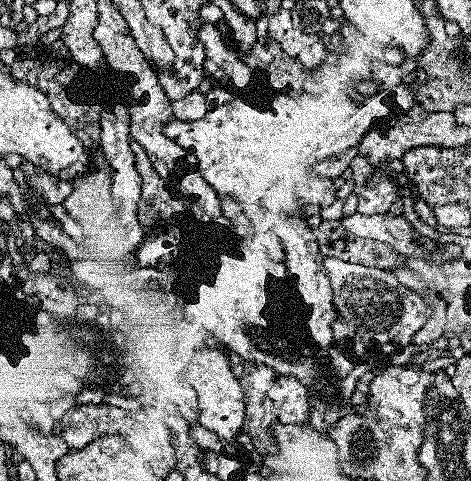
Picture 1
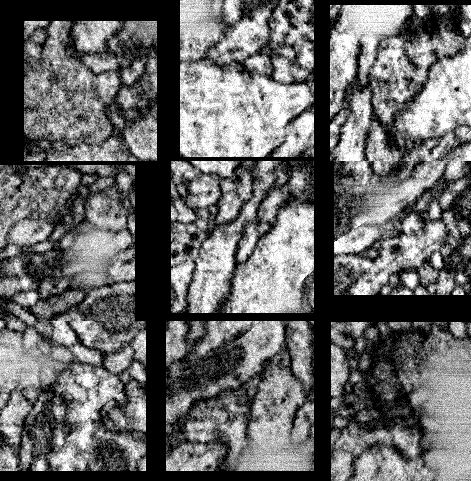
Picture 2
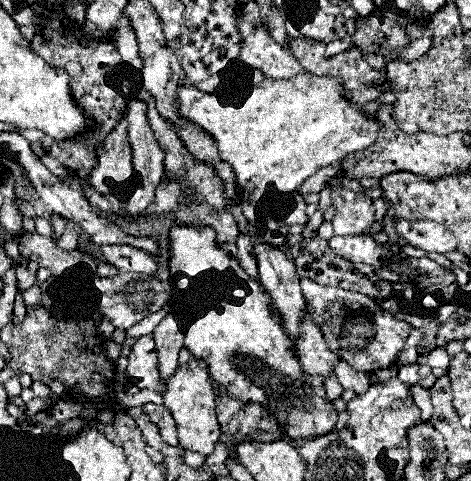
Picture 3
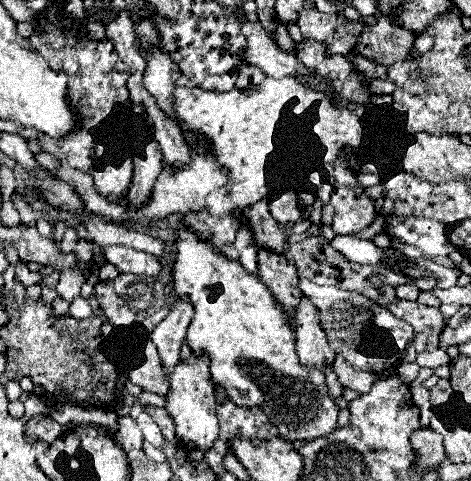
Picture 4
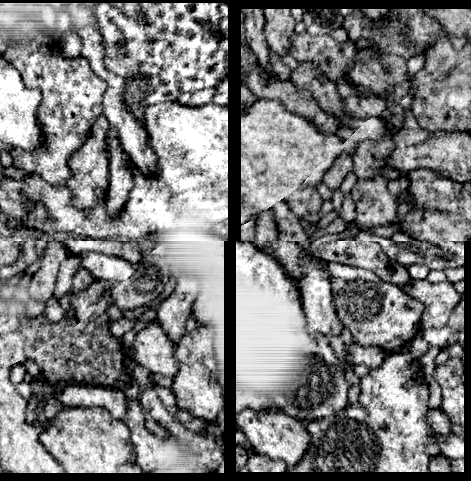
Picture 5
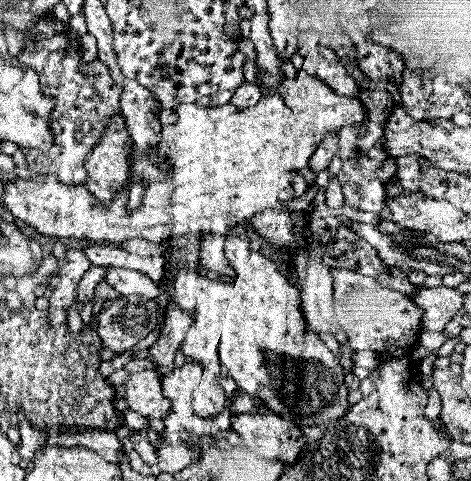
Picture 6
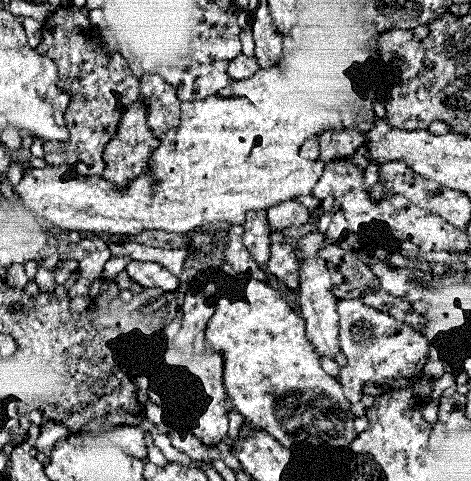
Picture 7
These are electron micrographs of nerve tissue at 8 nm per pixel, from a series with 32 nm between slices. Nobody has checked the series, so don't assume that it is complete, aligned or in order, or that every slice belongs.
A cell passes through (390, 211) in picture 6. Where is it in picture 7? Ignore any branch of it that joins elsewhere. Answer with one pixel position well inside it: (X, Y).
(342, 183)

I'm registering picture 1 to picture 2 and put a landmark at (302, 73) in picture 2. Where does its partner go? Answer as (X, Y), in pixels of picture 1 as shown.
(178, 107)

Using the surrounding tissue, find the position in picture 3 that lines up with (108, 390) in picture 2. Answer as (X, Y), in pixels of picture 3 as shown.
(362, 410)

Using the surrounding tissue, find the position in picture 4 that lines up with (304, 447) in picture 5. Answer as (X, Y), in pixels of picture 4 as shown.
(295, 470)

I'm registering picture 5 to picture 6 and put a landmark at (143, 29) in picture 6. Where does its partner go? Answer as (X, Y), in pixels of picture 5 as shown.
(126, 26)

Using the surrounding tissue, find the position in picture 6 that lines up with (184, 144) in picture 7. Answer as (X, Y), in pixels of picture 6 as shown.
(164, 152)

